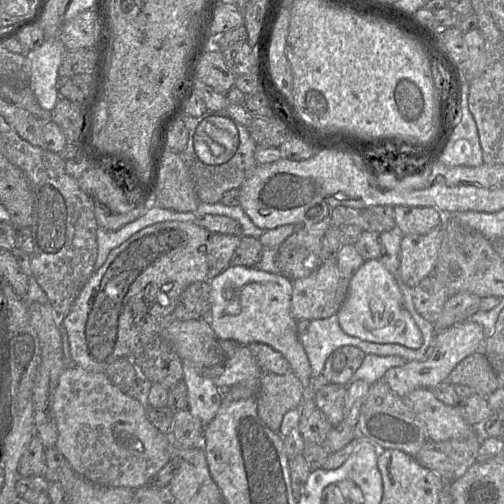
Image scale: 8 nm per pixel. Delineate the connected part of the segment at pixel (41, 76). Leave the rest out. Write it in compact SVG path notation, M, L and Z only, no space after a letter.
M58 36L46 38L40 47L25 55L29 63L29 87L41 108L48 112L60 98L58 69L66 51Z

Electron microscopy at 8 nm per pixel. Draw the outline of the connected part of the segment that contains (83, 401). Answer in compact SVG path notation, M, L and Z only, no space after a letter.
M65 368L52 409L58 431L55 447L78 475L94 484L138 489L170 461L171 437L160 432L149 421L146 408L115 386L105 372Z

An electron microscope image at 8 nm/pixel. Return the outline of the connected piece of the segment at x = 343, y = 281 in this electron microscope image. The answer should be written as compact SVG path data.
M323 262L308 277L293 281L291 313L296 321L325 319L336 315L353 274L343 273L336 262Z

